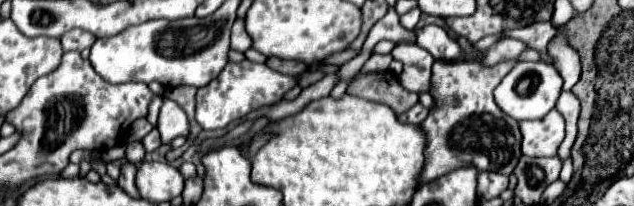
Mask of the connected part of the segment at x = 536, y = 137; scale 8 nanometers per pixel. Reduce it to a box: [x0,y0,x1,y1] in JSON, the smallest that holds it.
[521,109,565,157]

